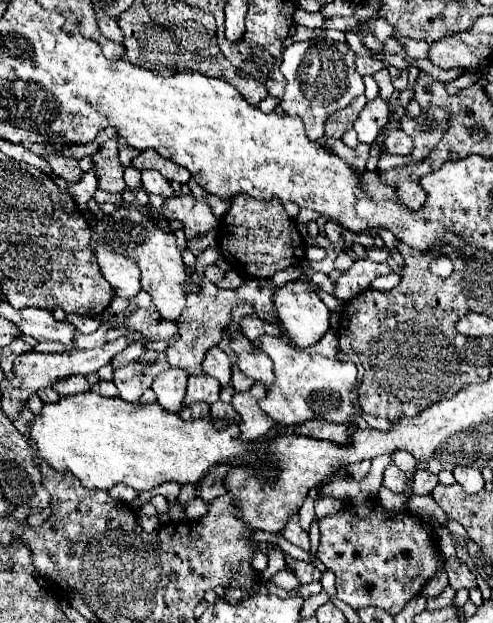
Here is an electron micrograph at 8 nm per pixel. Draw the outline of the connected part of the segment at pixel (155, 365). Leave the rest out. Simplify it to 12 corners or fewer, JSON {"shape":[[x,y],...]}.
{"shape":[[146,350],[128,366],[114,368],[120,398],[138,402],[160,370],[164,352]]}

